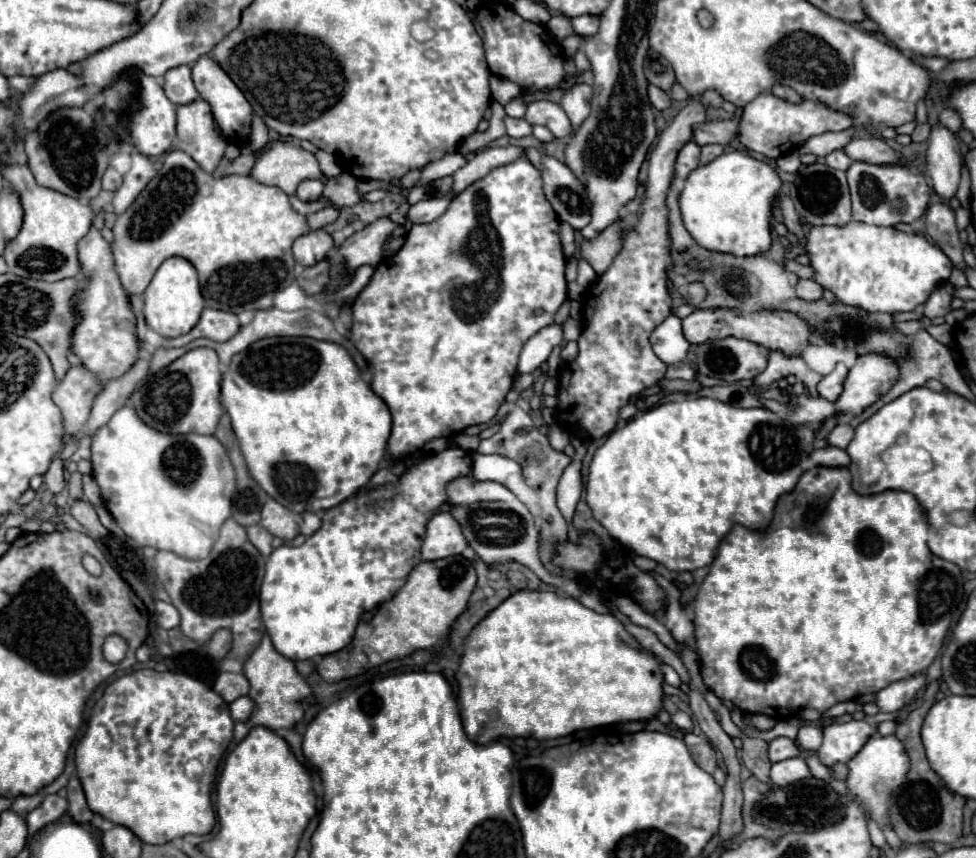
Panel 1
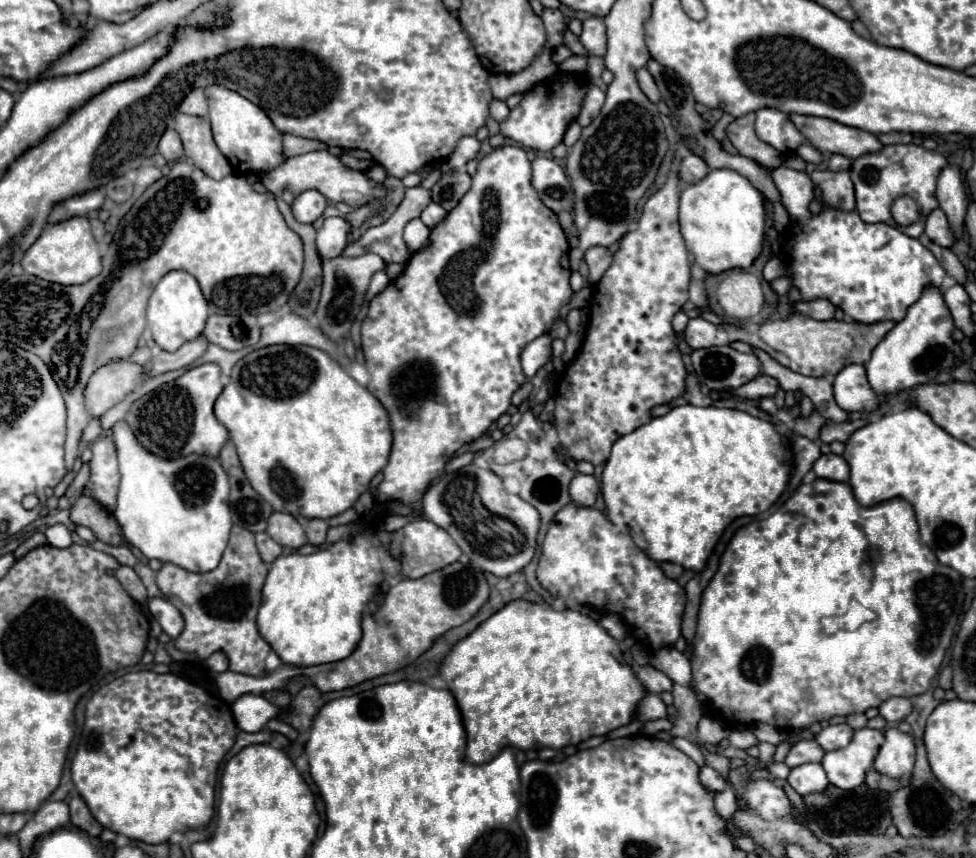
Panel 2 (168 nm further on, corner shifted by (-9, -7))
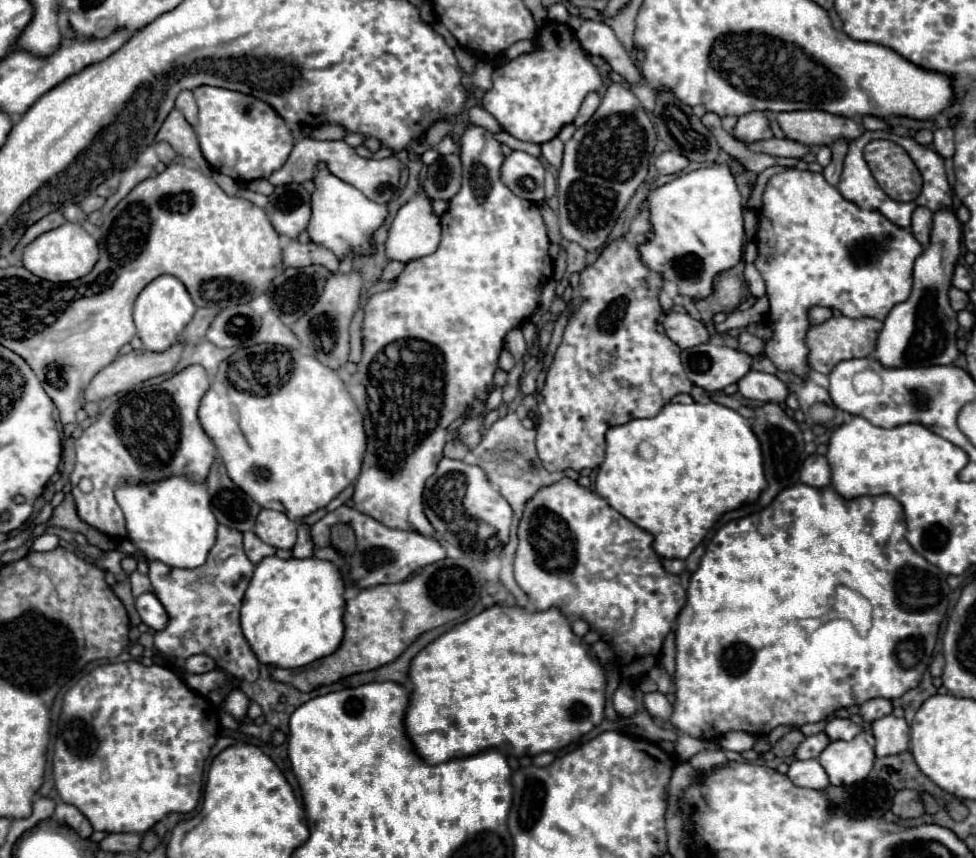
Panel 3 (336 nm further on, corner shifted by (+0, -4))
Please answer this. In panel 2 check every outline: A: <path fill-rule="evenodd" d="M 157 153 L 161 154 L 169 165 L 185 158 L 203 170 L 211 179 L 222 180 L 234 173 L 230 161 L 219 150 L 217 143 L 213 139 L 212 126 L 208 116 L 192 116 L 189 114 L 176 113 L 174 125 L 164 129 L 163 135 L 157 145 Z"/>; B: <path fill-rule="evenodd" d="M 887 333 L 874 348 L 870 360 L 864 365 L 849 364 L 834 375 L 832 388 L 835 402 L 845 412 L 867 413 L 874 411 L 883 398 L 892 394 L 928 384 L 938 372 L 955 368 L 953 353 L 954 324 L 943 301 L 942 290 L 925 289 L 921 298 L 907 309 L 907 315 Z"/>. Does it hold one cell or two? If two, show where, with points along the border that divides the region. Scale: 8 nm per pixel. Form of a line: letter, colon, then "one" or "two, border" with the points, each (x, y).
A: two, border (173, 126), (180, 137), (184, 157)
B: two, border (864, 365), (867, 384), (874, 394), (882, 398)

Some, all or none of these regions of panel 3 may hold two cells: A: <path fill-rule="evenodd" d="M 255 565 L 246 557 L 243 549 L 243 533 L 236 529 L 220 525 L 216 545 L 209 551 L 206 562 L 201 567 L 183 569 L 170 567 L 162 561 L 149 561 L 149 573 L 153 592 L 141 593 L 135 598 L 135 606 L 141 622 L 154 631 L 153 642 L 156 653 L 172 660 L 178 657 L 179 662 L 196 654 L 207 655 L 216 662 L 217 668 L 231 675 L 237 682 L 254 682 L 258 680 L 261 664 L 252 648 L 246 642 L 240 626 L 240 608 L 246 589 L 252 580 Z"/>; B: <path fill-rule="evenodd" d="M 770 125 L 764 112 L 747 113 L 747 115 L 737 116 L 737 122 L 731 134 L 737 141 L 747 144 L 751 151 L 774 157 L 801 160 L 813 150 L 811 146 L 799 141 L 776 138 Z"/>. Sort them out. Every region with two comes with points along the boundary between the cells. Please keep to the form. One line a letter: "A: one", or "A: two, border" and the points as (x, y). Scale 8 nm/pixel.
A: two, border (152, 592), (167, 613), (168, 618), (165, 626), (154, 632)
B: two, border (774, 137), (760, 140), (747, 144)

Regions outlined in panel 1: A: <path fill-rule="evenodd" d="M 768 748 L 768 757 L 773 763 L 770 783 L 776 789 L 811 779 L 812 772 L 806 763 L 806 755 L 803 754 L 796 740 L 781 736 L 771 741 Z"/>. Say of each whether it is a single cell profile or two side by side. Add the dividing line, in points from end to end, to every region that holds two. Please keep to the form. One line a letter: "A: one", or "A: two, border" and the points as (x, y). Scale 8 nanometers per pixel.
A: two, border (802, 754), (777, 760), (773, 763)

